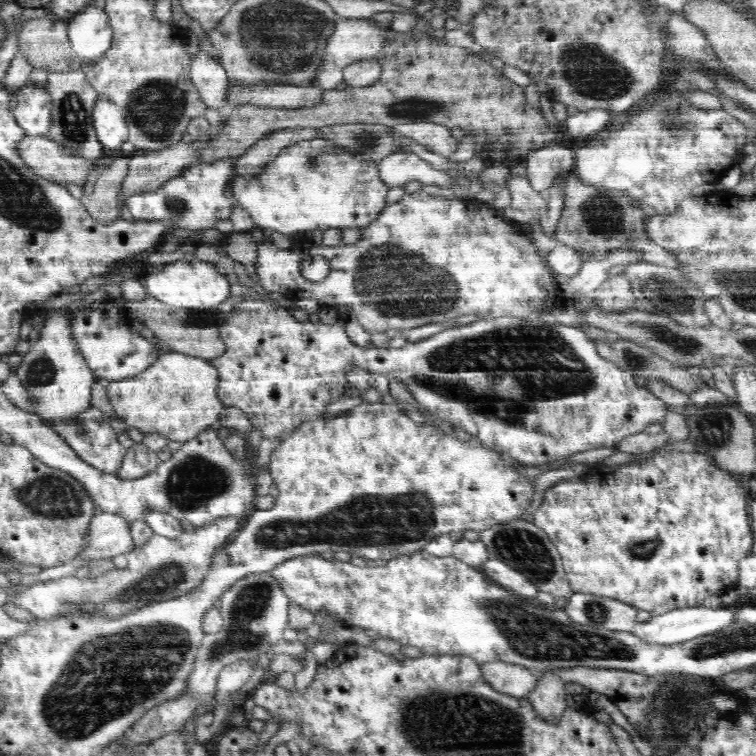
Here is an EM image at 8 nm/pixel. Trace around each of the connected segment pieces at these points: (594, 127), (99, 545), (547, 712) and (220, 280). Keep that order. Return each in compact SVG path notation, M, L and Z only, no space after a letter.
M606 109L578 111L567 118L562 129L568 139L584 140L604 130L611 123L612 118L610 111Z
M97 513L90 523L89 542L78 556L93 561L133 551L131 527L122 515Z
M543 672L537 679L534 690L527 694L528 701L534 711L542 719L555 725L566 710L566 682L562 681L556 673Z
M194 259L190 262L186 260L179 260L172 262L172 264L162 265L153 269L153 272L145 275L144 284L149 290L149 296L153 296L158 300L164 302L173 309L201 309L205 311L215 311L215 308L222 304L228 297L231 296L230 283L226 279L225 275L219 274L217 269L206 261Z

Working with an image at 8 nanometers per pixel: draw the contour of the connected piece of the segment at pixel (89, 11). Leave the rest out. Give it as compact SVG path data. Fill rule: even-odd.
M93 5L69 20L67 34L80 64L86 65L101 60L111 48L113 40L106 10L95 9Z

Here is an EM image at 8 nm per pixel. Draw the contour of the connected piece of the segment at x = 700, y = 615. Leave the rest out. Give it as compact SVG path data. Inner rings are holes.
M686 606L686 608L676 608L665 614L654 615L644 622L636 622L633 630L634 635L646 642L658 645L677 645L701 636L706 636L719 630L729 627L735 621L737 608L721 607L706 608L706 606Z

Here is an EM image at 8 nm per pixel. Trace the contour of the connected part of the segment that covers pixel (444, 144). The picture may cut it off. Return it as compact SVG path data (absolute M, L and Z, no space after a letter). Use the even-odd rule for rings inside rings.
M414 122L414 124L399 124L392 128L393 130L402 137L413 138L430 152L443 157L449 157L458 148L458 140L452 136L451 130L446 126L430 122Z

